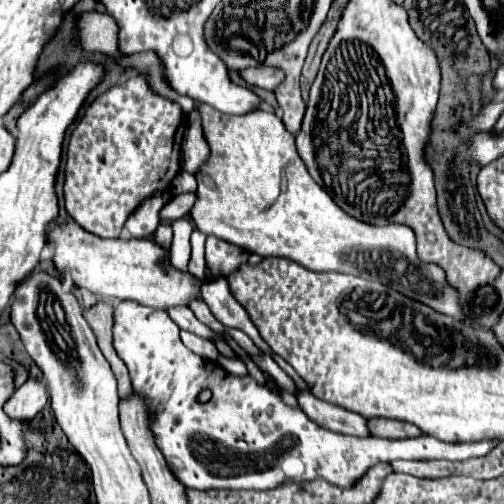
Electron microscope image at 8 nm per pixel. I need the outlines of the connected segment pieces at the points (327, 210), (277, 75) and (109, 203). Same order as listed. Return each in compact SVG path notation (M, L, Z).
M197 105L201 113L203 137L209 145L209 159L195 173L197 179L197 201L189 211L195 227L205 235L215 235L227 243L239 245L249 253L261 257L285 257L305 269L317 273L349 273L357 277L367 277L383 285L391 285L395 291L421 301L423 305L435 309L437 313L451 315L459 319L457 293L445 281L441 267L431 263L421 263L415 253L415 233L405 225L369 225L349 217L341 211L335 201L311 179L305 163L297 155L295 137L287 133L281 119L275 113L253 111L245 117L231 117L211 109L209 105Z
M265 65L243 69L243 71L239 71L239 75L241 75L249 85L255 85L255 87L261 87L261 89L271 89L271 91L273 91L273 89L283 81L283 77L285 77L281 69L265 67Z
M137 75L137 77L131 77L127 81L127 85L123 87L111 87L107 93L99 95L83 113L79 125L75 127L75 131L71 133L71 139L69 139L69 145L67 145L67 165L65 165L65 185L63 185L63 191L65 191L65 209L69 213L69 217L81 225L85 231L97 235L97 237L103 237L103 239L117 239L121 235L121 229L123 229L123 223L127 221L127 217L147 199L151 197L155 191L165 191L169 189L173 177L177 175L179 171L179 157L181 157L181 137L183 137L183 129L185 129L185 117L183 117L183 111L177 103L173 101L167 101L159 95L155 95L149 87L147 87L147 81L145 77Z

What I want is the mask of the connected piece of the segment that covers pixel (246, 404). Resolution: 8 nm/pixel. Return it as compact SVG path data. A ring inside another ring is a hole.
M121 301L115 307L115 325L113 325L113 345L119 357L125 361L133 391L147 401L147 411L153 419L149 419L149 429L171 465L175 477L183 481L185 487L191 489L275 489L287 481L293 481L283 471L285 457L301 459L303 471L299 481L311 481L315 477L323 477L329 483L339 487L353 485L371 465L385 461L391 463L395 459L449 459L449 461L465 461L469 457L483 457L501 441L471 441L471 443L445 443L435 437L413 437L413 439L381 439L381 437L351 437L311 421L299 407L289 407L279 395L275 395L267 385L259 385L251 375L233 375L223 367L207 361L195 353L191 353L179 339L179 327L171 321L167 311L151 309L139 305L135 301ZM201 389L211 389L213 397L207 403L199 403L197 395Z

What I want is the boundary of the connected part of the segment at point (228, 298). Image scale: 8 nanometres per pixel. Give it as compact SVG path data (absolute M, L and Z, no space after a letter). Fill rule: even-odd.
M213 279L207 283L201 283L201 299L203 303L211 309L213 317L223 323L225 327L233 327L233 329L241 329L243 333L247 333L253 343L265 354L271 356L272 349L261 341L259 331L255 329L255 325L251 323L249 315L245 313L243 307L237 305L237 301L233 299L227 281L225 279Z

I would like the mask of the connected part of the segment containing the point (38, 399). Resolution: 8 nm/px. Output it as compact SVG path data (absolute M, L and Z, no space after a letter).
M29 379L19 389L15 389L15 393L7 399L7 405L3 405L3 411L11 419L33 419L43 409L47 399L47 387L37 379Z

